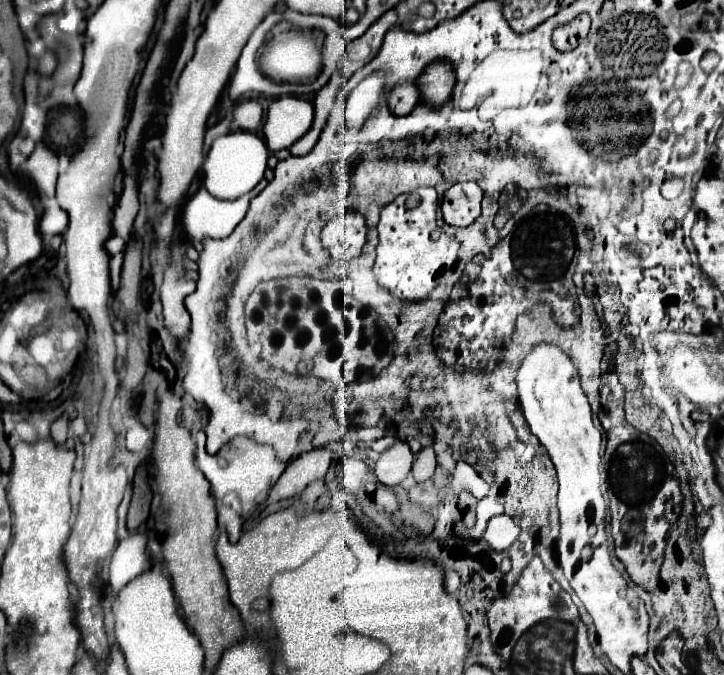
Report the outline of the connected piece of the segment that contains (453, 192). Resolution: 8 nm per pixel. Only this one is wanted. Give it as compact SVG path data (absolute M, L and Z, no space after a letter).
M473 181L455 183L453 187L449 187L441 203L445 223L457 227L471 225L481 213L481 199L483 199L483 189Z

